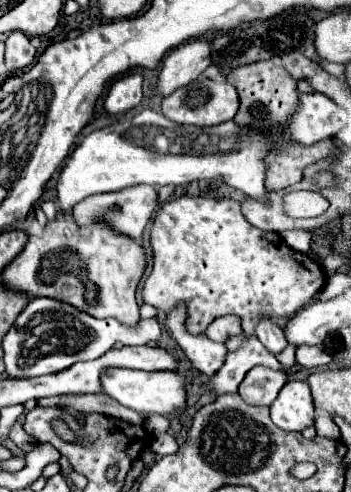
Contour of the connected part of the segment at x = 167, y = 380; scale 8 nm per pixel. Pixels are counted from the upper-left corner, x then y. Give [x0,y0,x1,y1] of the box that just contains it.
[102,369,188,417]

